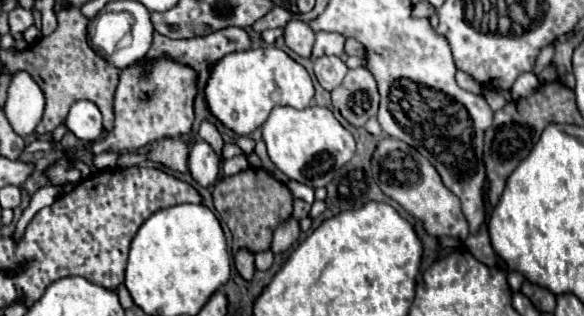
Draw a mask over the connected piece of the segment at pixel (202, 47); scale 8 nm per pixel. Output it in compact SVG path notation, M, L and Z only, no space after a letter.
M230 26L224 30L210 32L206 36L190 38L190 40L170 40L170 38L154 38L146 60L156 60L160 56L172 56L178 62L186 62L194 66L198 72L206 72L208 64L218 62L226 54L242 52L252 46L250 34L242 28Z

